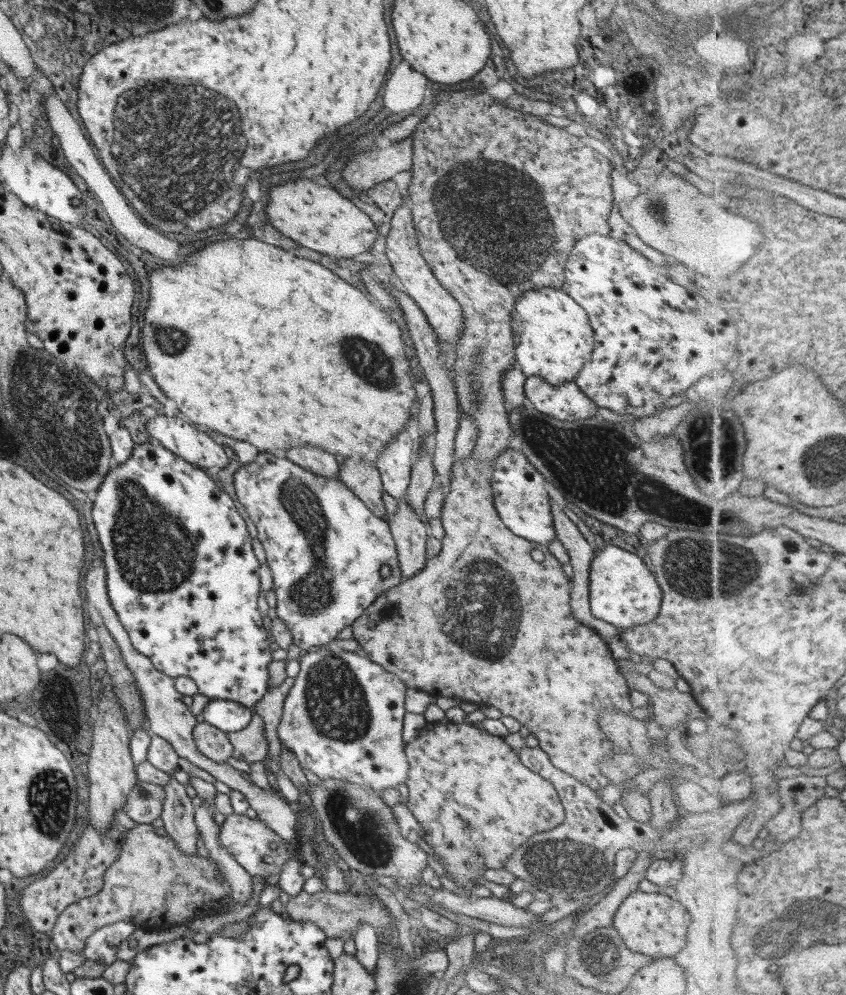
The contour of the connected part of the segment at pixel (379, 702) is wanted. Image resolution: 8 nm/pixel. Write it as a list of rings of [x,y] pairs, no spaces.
[[[333,646],[302,652],[297,660],[299,673],[283,700],[281,719],[276,728],[278,742],[292,752],[301,768],[313,772],[322,783],[328,779],[346,780],[369,788],[379,796],[385,789],[403,784],[408,773],[402,742],[407,689],[401,680],[362,654],[341,651]]]

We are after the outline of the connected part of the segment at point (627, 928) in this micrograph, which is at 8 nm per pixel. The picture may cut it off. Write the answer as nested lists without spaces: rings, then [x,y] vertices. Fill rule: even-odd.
[[[635,890],[618,903],[611,926],[622,944],[631,952],[639,952],[643,956],[653,956],[653,958],[675,956],[675,952],[681,946],[685,946],[683,940],[686,940],[685,928],[689,916],[683,908],[677,900],[671,900],[671,896],[662,892],[646,893]]]

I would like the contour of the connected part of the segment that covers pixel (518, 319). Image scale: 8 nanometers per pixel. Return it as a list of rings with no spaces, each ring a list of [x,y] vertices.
[[[560,288],[531,289],[518,295],[510,326],[515,365],[526,377],[538,376],[553,386],[573,381],[593,350],[593,331],[585,312]]]

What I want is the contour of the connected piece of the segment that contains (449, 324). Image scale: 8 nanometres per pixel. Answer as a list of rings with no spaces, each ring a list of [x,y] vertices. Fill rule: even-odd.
[[[406,190],[406,195],[401,196],[401,199],[401,205],[393,212],[390,220],[389,234],[385,239],[385,257],[401,286],[405,288],[405,292],[415,301],[420,312],[423,312],[427,324],[435,331],[438,341],[444,346],[445,351],[452,354],[453,346],[463,329],[463,313],[457,301],[438,283],[426,261],[421,257],[417,234],[412,223],[409,190]]]

